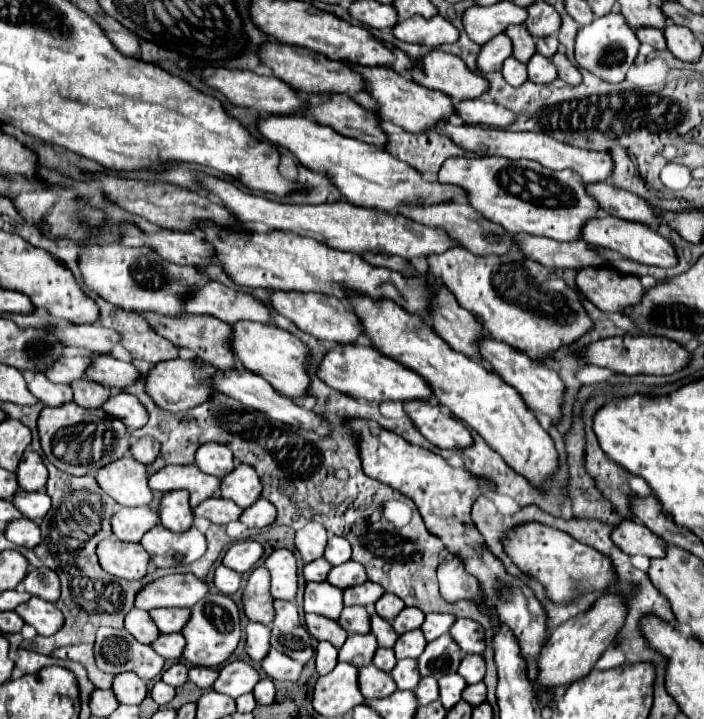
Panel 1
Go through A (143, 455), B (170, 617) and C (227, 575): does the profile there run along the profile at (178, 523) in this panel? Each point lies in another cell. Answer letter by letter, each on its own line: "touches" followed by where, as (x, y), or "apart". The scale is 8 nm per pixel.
A: apart
B: apart
C: apart

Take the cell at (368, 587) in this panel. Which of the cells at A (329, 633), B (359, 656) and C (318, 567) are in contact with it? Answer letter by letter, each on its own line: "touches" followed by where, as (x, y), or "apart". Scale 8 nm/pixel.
A: apart
B: apart
C: apart

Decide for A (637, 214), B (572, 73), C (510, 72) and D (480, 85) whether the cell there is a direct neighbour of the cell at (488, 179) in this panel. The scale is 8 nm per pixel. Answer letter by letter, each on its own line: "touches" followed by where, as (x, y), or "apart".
A: touches (592, 198)
B: apart
C: apart
D: apart

